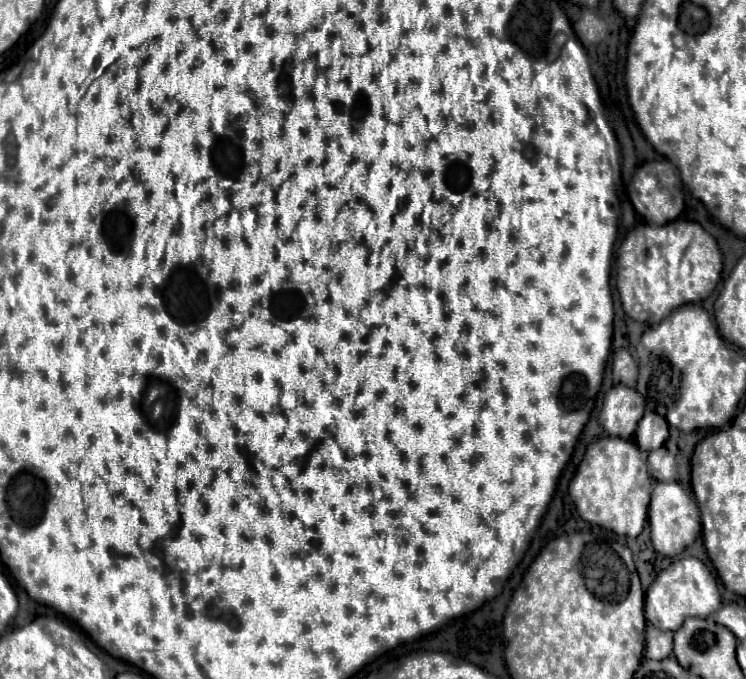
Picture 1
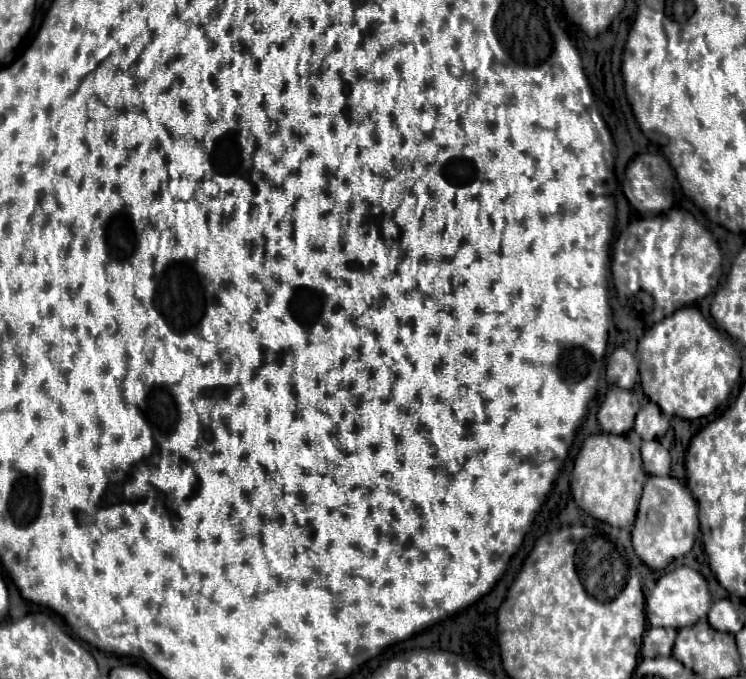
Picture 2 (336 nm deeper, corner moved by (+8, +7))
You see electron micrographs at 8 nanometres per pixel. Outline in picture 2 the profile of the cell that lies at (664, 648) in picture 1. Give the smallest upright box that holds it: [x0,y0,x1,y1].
[642,627,676,657]

